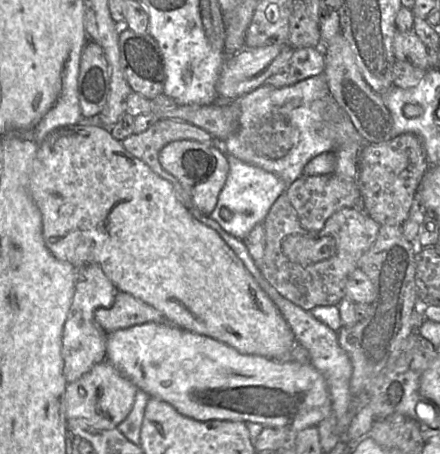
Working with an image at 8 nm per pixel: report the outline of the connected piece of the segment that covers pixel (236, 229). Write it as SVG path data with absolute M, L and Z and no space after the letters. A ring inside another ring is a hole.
M229 153L226 156L229 163L228 177L210 218L230 235L244 240L257 224L264 222L271 207L288 186L271 172L245 163Z

